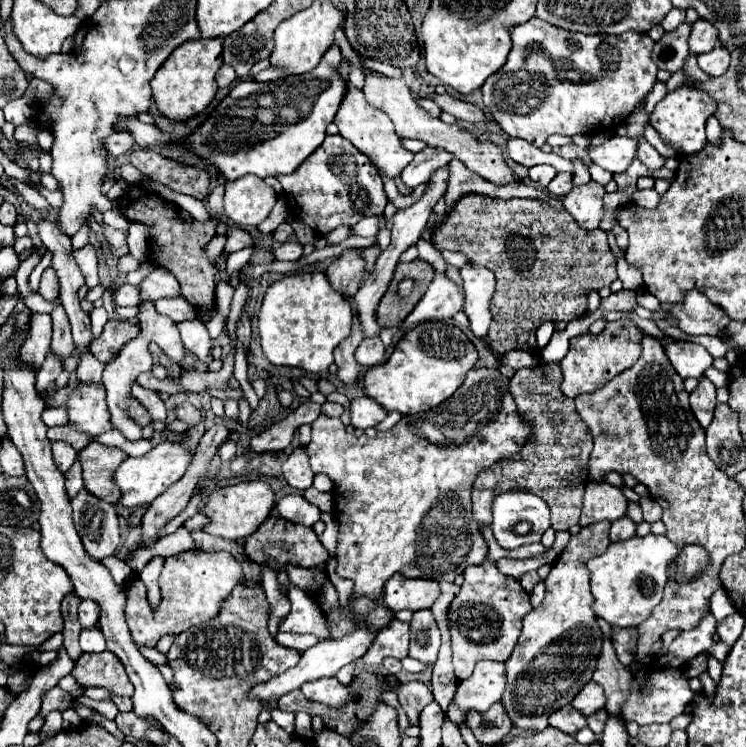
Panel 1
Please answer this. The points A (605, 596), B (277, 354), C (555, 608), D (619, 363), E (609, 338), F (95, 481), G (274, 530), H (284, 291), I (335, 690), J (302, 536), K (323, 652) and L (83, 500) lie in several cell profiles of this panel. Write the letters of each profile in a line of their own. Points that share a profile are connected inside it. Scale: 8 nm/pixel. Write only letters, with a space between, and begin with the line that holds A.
A
B H
C
D E
F
G J
I
K
L

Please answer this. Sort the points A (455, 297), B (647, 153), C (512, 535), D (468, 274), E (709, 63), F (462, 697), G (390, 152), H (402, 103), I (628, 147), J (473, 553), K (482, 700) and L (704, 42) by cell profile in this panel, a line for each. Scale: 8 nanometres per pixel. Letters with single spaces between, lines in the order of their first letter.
A
B
C
D
E
F K
G
H
I
J
L

